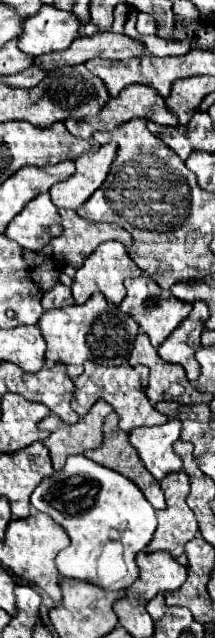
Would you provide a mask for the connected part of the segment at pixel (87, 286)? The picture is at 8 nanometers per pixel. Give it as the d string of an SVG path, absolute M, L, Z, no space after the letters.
M113 240L101 242L101 246L97 246L97 250L85 260L85 264L73 276L73 284L71 284L73 298L77 304L83 304L93 294L93 290L97 290L97 292L105 294L107 302L119 304L121 298L125 296L123 280L125 278L137 278L137 276L141 276L141 268L131 260L131 256L127 254L127 250L121 242L113 242Z

